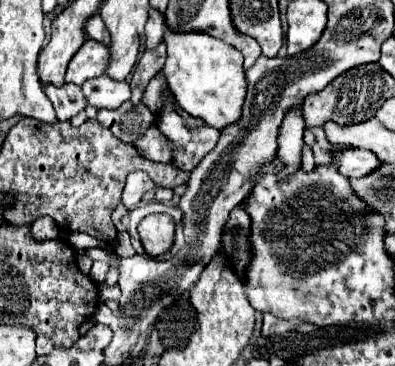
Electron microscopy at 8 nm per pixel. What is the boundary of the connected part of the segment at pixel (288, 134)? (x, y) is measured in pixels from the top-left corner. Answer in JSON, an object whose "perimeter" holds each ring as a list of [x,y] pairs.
{"perimeter":[[[301,108],[291,110],[283,124],[281,124],[281,134],[279,134],[279,150],[277,158],[285,162],[285,168],[279,172],[279,176],[293,174],[301,166],[301,148],[303,148],[303,130],[305,122],[301,116]]]}

